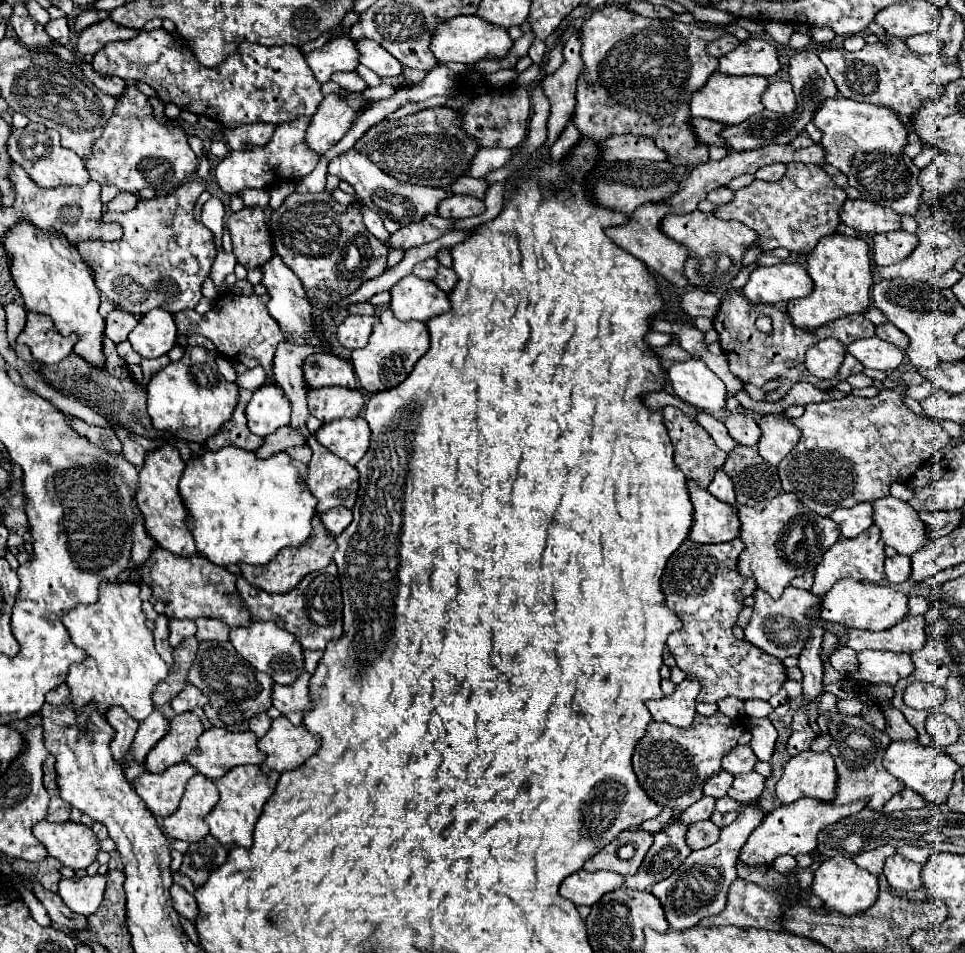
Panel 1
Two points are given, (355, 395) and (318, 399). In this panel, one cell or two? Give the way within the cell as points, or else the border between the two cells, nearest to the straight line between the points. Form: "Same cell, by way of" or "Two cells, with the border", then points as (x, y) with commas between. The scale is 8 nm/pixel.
Same cell, by way of (336, 395)

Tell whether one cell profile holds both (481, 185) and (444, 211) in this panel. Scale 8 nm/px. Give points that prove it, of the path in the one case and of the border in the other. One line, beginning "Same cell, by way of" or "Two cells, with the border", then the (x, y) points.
Two cells, with the border (449, 194), (469, 195), (483, 200)

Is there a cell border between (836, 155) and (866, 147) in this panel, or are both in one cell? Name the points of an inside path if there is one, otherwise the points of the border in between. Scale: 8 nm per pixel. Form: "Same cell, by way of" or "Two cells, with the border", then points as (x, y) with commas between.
Same cell, by way of (836, 153)

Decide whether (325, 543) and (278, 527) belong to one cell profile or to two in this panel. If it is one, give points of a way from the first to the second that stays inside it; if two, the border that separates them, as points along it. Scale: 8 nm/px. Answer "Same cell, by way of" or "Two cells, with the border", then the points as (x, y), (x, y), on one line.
Two cells, with the border (265, 565), (269, 564), (277, 556), (277, 552), (280, 552), (281, 548), (304, 544), (309, 539), (309, 536), (311, 536), (312, 521), (317, 516)

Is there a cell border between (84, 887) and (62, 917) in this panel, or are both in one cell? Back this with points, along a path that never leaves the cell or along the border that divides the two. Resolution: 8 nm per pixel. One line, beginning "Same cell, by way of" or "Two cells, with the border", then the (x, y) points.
Two cells, with the border (56, 892), (57, 896), (60, 896), (61, 900), (64, 900), (66, 907), (69, 907), (73, 912), (76, 912), (78, 915), (88, 917)

